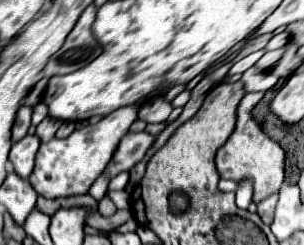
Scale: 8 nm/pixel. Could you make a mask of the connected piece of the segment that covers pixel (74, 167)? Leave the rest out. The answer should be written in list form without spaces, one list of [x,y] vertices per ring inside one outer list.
[[[158,87],[156,93],[142,97],[140,101],[136,101],[132,105],[124,105],[124,107],[112,111],[110,115],[106,115],[104,119],[100,119],[94,125],[86,125],[82,129],[76,129],[66,139],[50,139],[48,143],[42,143],[42,147],[36,155],[34,171],[30,175],[30,183],[36,189],[36,193],[46,199],[58,199],[58,197],[86,193],[90,189],[90,185],[96,181],[96,177],[106,169],[108,161],[112,159],[114,151],[118,149],[120,139],[128,133],[130,125],[138,119],[140,105],[144,105],[144,101],[148,101],[150,97],[164,95],[168,89],[170,87],[166,87],[166,89]]]

